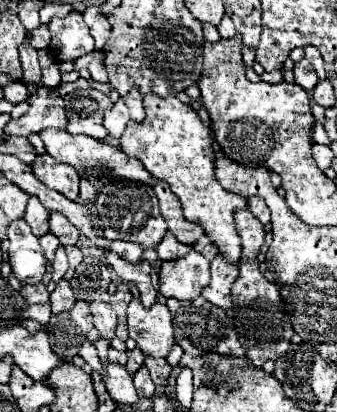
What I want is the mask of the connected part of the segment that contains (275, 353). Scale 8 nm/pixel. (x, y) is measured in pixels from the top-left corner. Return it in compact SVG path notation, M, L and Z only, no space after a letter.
M236 209L234 221L238 235L242 239L242 259L240 259L240 275L236 277L232 285L232 299L234 299L234 325L238 329L238 341L246 349L246 357L256 365L262 367L268 359L276 361L282 357L288 347L290 339L294 335L290 313L286 311L286 303L280 295L280 289L276 283L268 281L260 269L258 269L258 253L264 243L264 227L262 223L252 215L250 209Z

